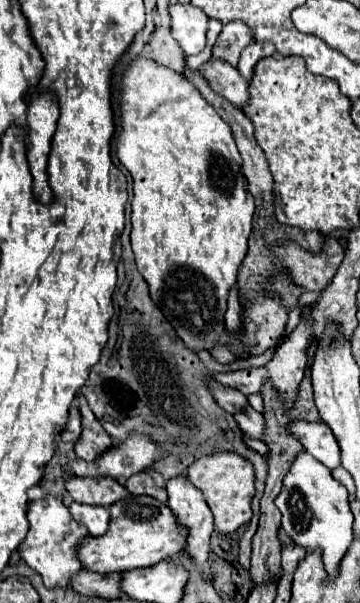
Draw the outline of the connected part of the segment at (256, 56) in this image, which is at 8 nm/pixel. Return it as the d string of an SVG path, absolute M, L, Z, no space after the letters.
M253 41L251 45L245 47L245 51L241 53L241 59L239 59L239 73L247 79L247 83L251 83L253 79L253 69L257 65L259 59L267 57L267 55L273 55L275 53L275 47L273 43L259 43L259 41Z

